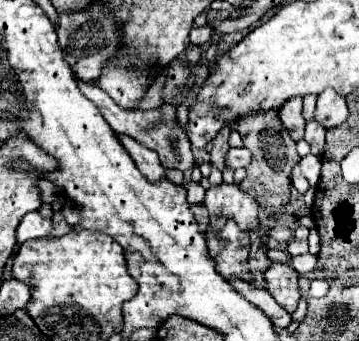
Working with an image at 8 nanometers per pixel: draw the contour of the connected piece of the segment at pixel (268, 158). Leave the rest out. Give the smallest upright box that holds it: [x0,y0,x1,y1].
[237,111,299,217]

